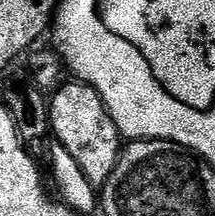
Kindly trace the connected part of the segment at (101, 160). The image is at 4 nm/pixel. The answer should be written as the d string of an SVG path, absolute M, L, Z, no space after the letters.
M66 82L49 97L50 131L53 139L76 158L80 170L88 177L88 182L96 186L104 185L116 170L118 157L122 155L124 137L118 131L116 122L112 122L106 103L96 94L92 86L81 82Z

